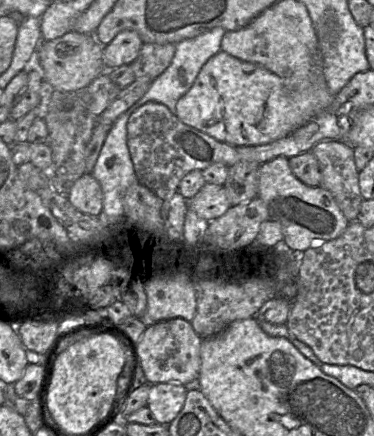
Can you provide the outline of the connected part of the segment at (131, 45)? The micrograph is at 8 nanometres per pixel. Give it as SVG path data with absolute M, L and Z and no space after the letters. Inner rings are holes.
M132 30L118 33L103 47L103 61L107 70L123 65L131 65L138 57L143 46L141 37Z

